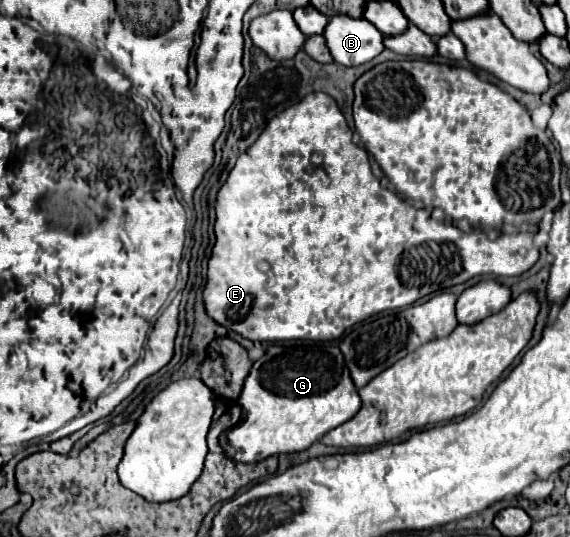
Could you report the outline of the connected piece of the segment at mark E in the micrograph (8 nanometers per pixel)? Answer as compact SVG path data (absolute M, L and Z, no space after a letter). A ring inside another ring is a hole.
M312 92L298 104L292 104L284 112L276 114L264 128L264 132L258 136L256 144L248 148L246 154L240 154L236 166L232 168L226 184L218 192L218 202L216 202L216 244L212 248L212 258L208 262L208 282L204 288L204 302L208 314L222 326L240 332L244 338L250 340L268 340L268 342L278 342L278 340L338 340L342 332L356 322L378 314L382 310L390 308L402 308L410 306L412 302L438 292L446 290L454 284L462 284L474 276L520 276L528 268L532 268L538 260L538 248L534 246L534 236L538 234L540 228L532 228L528 232L502 232L498 238L490 240L482 230L474 228L470 232L462 232L454 224L444 224L424 208L414 208L408 200L396 196L392 190L382 188L380 180L372 174L368 154L364 148L356 146L352 142L352 132L332 100L332 96L324 92ZM258 262L268 262L270 268L266 272L258 270Z

